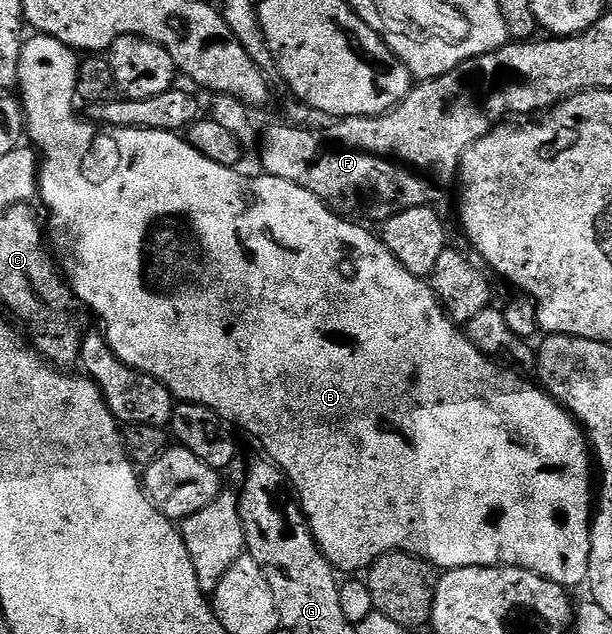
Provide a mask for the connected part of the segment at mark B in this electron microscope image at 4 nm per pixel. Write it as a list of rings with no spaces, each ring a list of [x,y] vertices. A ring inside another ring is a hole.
[[[35,33],[30,37],[27,37],[22,43],[22,51],[18,60],[16,90],[19,90],[17,93],[20,95],[20,105],[24,111],[25,129],[28,132],[30,129],[30,138],[35,142],[33,145],[40,151],[37,193],[40,198],[42,196],[42,202],[46,205],[47,212],[51,214],[51,224],[62,229],[58,234],[58,246],[62,249],[62,262],[60,258],[61,273],[64,278],[70,281],[70,286],[74,289],[75,296],[102,321],[103,328],[101,327],[101,329],[104,331],[104,337],[106,343],[110,346],[110,351],[120,360],[124,360],[124,364],[128,364],[134,370],[139,370],[141,374],[150,374],[156,380],[163,382],[170,389],[170,393],[174,395],[175,399],[204,404],[208,408],[220,412],[220,416],[226,419],[227,422],[231,424],[239,422],[252,437],[262,438],[263,448],[270,453],[267,454],[269,461],[273,462],[285,474],[286,481],[296,491],[296,497],[300,505],[302,505],[302,511],[306,517],[306,523],[310,526],[310,532],[314,535],[314,539],[318,541],[322,554],[330,561],[331,566],[339,571],[362,569],[362,571],[365,571],[374,565],[377,558],[383,558],[386,554],[401,552],[425,558],[431,566],[442,572],[455,570],[456,568],[468,568],[469,566],[519,566],[522,570],[531,570],[533,574],[538,574],[542,578],[547,578],[567,588],[578,586],[581,582],[583,585],[589,579],[590,524],[592,511],[596,506],[596,466],[592,461],[592,447],[578,421],[547,390],[543,390],[537,381],[531,380],[529,382],[526,379],[529,377],[509,368],[503,368],[489,356],[482,354],[480,348],[476,348],[470,343],[470,339],[459,329],[454,319],[447,314],[444,307],[442,307],[442,303],[434,295],[434,289],[431,288],[429,281],[414,278],[412,272],[408,272],[408,268],[404,268],[404,264],[400,264],[400,260],[396,260],[396,256],[392,256],[392,252],[388,252],[388,248],[382,243],[382,239],[377,233],[369,234],[364,227],[353,226],[352,223],[345,222],[340,215],[333,214],[330,211],[333,209],[312,192],[308,192],[288,180],[280,180],[279,178],[269,176],[245,178],[244,175],[237,174],[239,171],[235,167],[221,166],[204,156],[200,156],[200,152],[196,152],[196,148],[192,148],[185,137],[168,130],[115,130],[106,128],[101,131],[103,134],[98,134],[99,127],[97,125],[86,120],[77,122],[76,119],[70,118],[69,112],[66,111],[66,90],[68,94],[66,57],[71,57],[72,51],[69,46],[65,46],[60,40],[49,38],[46,34]]]

